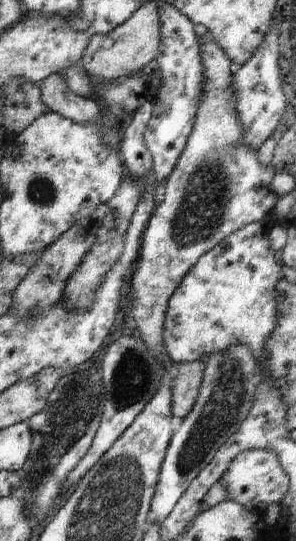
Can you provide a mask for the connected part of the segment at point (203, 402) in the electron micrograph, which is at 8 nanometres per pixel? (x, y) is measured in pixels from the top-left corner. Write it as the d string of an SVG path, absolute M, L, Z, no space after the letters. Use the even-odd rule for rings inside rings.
M235 342L224 352L209 355L205 363L199 395L192 410L184 417L177 432L172 434L150 503L148 519L161 525L173 511L182 493L202 469L215 457L221 446L233 435L249 415L253 396L258 387L258 365L247 344Z

